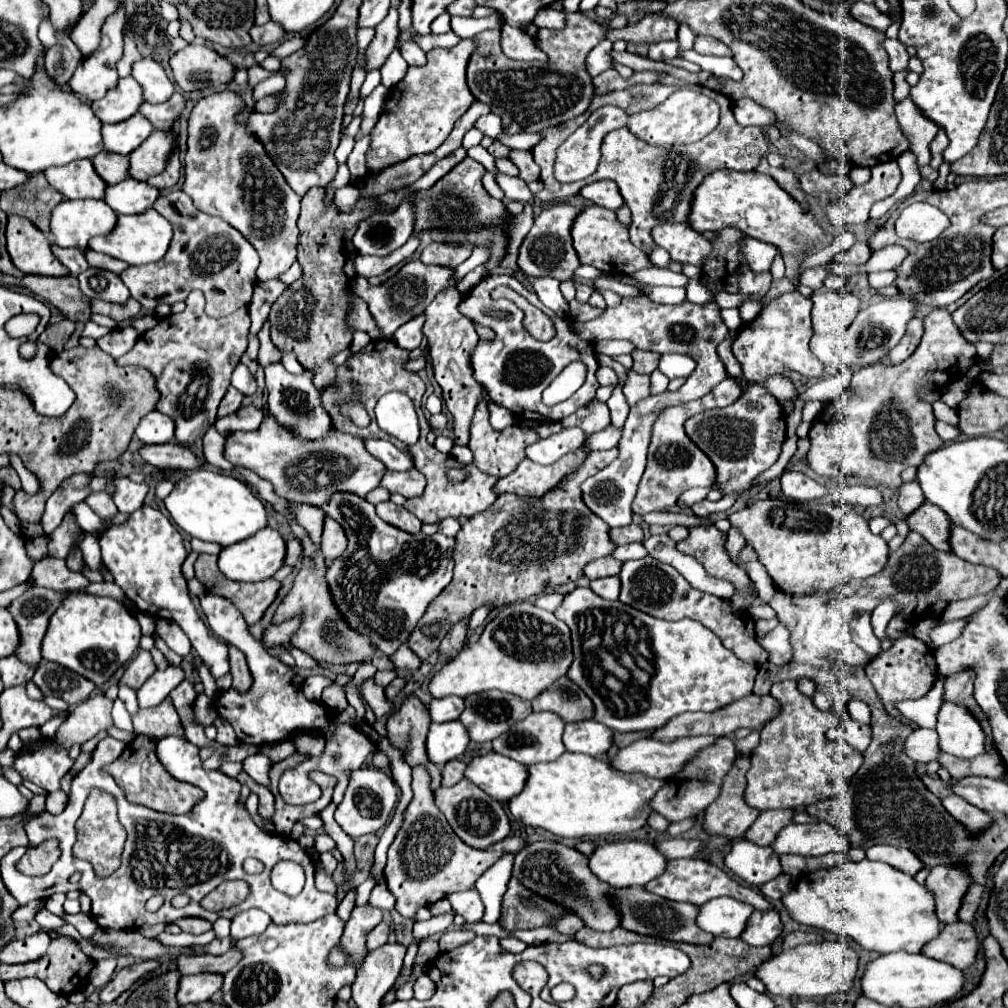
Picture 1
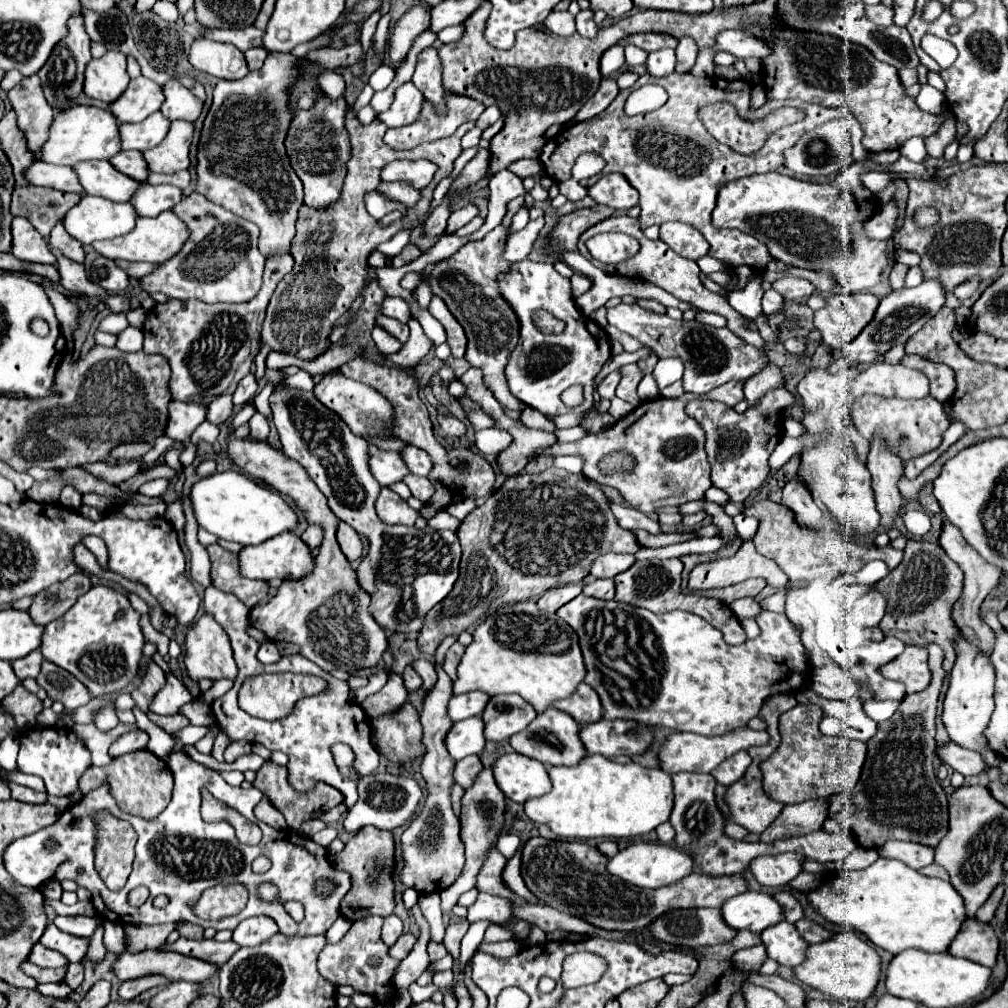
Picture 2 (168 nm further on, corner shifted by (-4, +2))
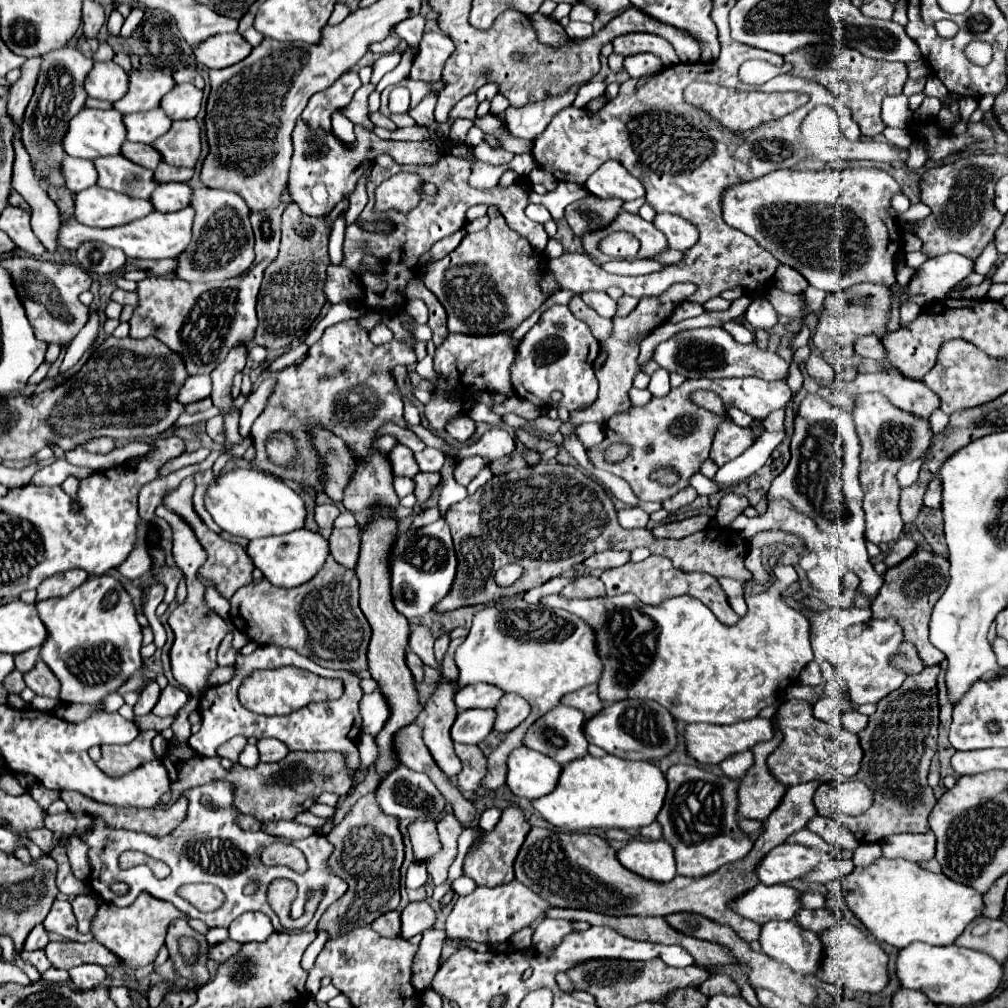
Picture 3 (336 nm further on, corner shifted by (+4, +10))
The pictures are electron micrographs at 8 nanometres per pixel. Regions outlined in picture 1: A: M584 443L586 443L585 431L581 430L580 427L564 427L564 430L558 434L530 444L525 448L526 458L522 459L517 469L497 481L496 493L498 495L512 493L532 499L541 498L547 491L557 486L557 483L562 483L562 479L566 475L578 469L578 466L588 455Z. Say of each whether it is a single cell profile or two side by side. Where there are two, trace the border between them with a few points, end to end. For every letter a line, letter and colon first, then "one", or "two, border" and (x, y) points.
A: two, border (583, 444), (580, 448), (561, 456), (550, 464), (537, 463), (526, 457)

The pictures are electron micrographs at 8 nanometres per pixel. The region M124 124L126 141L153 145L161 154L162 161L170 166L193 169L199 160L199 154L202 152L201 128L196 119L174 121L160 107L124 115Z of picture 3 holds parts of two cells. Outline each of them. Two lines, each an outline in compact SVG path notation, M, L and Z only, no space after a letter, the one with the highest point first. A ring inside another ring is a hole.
M161 107L124 115L126 141L152 145L160 136L169 132L173 121Z
M196 119L173 121L169 132L152 145L166 164L193 169L202 152L201 128Z

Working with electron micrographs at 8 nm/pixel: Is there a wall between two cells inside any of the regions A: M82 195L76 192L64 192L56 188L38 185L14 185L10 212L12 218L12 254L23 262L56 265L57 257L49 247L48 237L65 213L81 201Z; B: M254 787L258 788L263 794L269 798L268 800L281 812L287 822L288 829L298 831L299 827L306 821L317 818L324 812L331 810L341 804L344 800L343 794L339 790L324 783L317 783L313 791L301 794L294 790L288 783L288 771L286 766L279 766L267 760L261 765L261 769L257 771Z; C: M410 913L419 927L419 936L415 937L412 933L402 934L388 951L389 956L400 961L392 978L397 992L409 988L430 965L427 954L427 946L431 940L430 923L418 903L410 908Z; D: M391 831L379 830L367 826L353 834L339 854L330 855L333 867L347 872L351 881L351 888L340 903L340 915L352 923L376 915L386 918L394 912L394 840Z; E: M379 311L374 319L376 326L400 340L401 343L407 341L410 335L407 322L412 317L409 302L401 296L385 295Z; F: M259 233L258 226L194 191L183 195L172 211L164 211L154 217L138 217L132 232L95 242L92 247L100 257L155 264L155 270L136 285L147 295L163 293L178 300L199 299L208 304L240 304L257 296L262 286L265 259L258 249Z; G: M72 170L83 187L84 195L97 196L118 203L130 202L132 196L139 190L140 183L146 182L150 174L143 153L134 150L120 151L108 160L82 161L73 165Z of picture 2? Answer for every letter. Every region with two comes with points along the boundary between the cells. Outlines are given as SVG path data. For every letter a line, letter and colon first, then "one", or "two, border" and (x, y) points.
A: two, border (14, 217), (22, 215), (47, 239)
B: one
C: two, border (417, 937), (410, 951), (400, 961)
D: one
E: two, border (379, 313), (393, 317), (406, 324)
F: two, border (172, 210), (185, 224), (188, 236), (175, 255), (156, 265)
G: two, border (107, 161), (118, 170), (140, 182)

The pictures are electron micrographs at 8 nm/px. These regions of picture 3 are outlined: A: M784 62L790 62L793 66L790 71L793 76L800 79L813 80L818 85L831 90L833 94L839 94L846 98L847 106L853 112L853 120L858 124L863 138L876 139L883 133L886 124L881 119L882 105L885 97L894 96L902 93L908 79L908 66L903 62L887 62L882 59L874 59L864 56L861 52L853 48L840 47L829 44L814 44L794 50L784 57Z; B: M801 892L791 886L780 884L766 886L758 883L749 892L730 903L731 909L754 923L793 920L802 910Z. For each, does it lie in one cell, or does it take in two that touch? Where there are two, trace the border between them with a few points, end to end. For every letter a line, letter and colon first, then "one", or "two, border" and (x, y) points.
A: one
B: one

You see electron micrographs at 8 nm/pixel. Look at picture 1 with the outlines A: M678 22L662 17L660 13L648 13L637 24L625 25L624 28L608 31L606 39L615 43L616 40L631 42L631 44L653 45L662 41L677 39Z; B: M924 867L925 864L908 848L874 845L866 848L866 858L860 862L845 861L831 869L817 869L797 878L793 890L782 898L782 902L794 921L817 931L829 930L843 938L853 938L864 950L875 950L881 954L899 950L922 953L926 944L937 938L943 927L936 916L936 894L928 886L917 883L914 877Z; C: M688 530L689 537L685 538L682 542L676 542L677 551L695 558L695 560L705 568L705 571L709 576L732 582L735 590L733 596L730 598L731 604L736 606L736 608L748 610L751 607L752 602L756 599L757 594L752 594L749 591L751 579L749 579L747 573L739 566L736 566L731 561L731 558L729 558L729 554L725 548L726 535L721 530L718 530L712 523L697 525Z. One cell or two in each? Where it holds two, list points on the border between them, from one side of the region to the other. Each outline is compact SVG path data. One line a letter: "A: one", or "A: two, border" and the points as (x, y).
A: one
B: two, border (866, 856), (871, 860), (885, 861), (913, 876)
C: one

